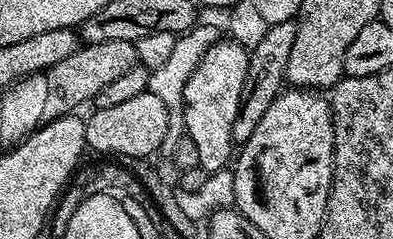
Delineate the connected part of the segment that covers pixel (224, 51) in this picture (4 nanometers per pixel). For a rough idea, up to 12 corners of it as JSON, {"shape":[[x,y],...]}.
{"shape":[[210,45],[183,92],[199,169],[233,161],[249,50]]}

